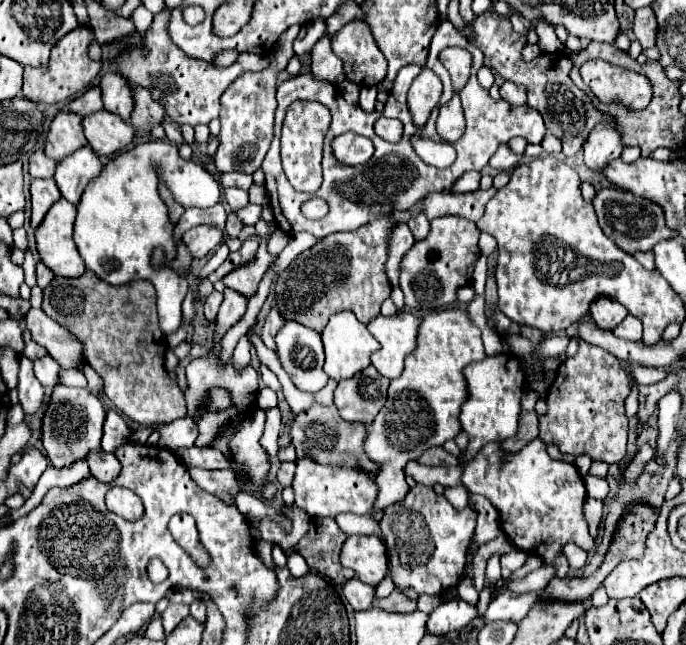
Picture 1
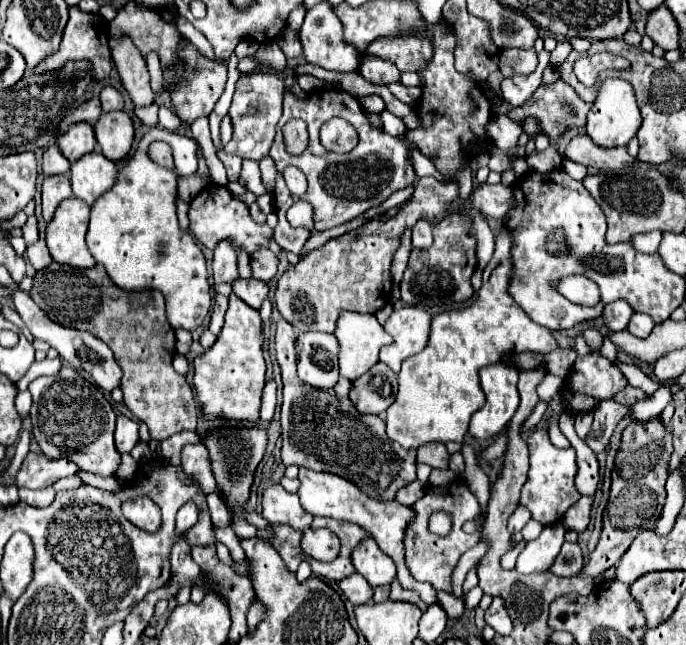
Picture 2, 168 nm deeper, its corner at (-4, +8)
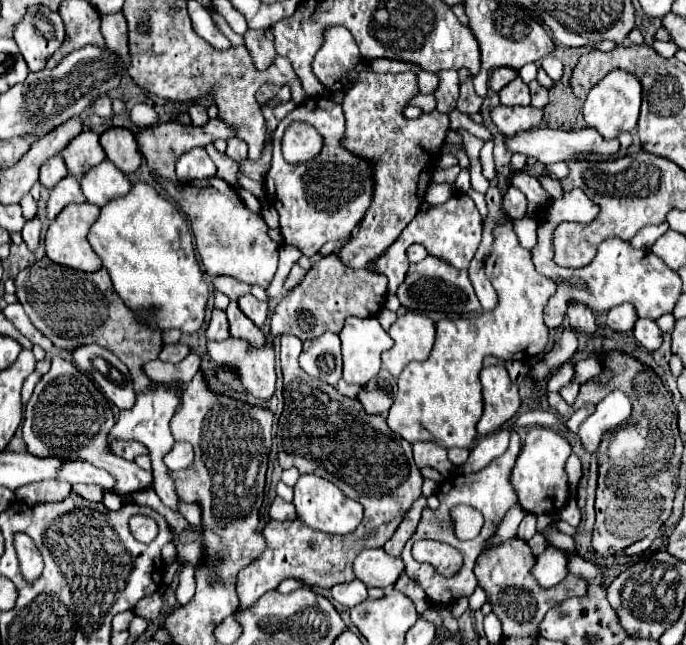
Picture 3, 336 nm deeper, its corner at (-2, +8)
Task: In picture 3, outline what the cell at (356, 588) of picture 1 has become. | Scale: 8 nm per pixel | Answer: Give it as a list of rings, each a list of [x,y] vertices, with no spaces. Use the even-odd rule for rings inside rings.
[[[354,578],[352,582],[344,582],[344,584],[334,586],[330,590],[330,594],[332,594],[332,598],[336,602],[340,602],[346,608],[354,608],[356,604],[360,604],[360,602],[364,602],[368,598],[366,584],[362,580],[358,580],[358,578]]]

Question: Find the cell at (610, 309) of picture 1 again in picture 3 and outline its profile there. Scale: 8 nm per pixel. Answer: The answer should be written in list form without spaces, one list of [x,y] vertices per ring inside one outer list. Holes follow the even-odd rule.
[[[622,304],[622,306],[616,306],[614,310],[608,312],[606,324],[616,332],[630,332],[634,328],[636,320],[638,320],[638,316],[636,316],[634,306]]]

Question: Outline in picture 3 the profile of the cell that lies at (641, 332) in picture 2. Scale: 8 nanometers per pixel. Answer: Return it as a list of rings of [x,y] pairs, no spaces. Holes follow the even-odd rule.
[[[638,320],[634,326],[634,338],[648,350],[654,352],[662,346],[662,330],[658,330],[656,322]]]

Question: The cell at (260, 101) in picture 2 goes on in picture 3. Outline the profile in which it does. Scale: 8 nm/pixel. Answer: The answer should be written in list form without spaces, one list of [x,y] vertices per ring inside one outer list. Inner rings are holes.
[[[230,138],[228,140],[228,158],[234,162],[242,162],[248,156],[248,144],[240,138]]]

